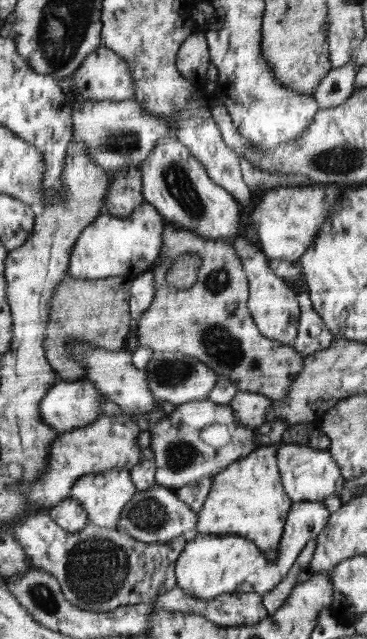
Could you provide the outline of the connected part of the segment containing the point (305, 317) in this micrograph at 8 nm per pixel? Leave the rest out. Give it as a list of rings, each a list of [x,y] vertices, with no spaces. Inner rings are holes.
[[[307,290],[299,294],[300,298],[300,331],[292,346],[304,356],[322,351],[332,344],[333,333],[326,327],[324,321],[313,310]]]

